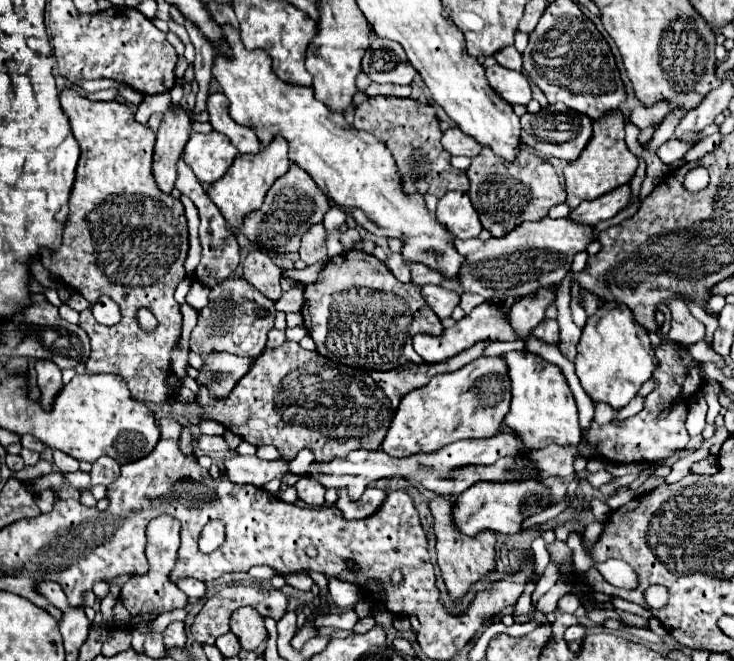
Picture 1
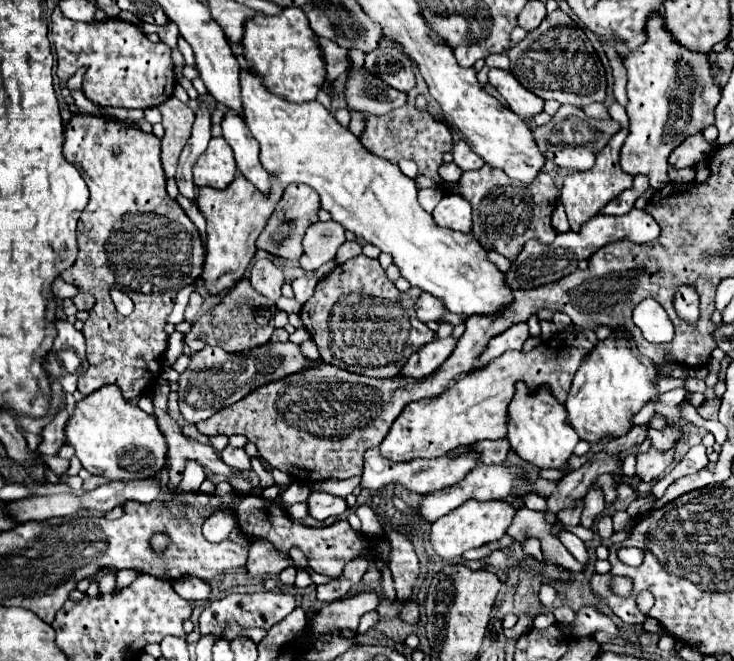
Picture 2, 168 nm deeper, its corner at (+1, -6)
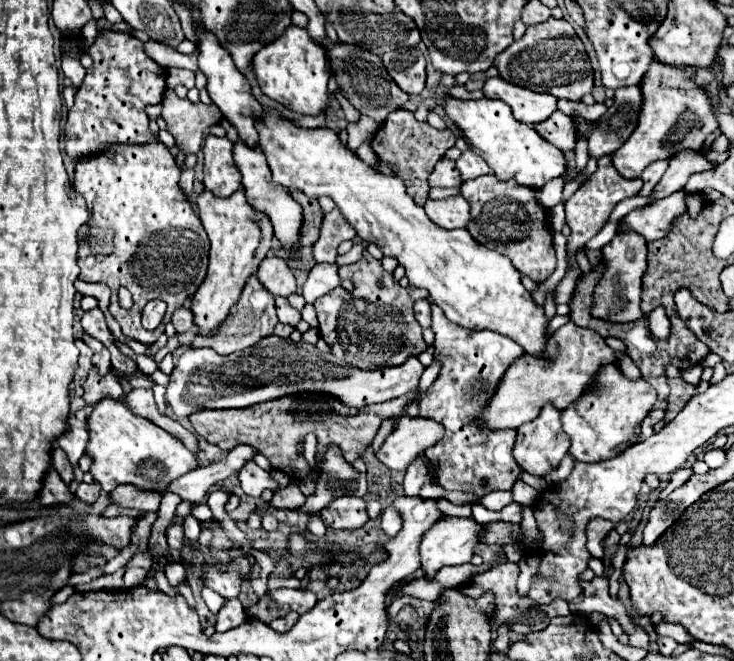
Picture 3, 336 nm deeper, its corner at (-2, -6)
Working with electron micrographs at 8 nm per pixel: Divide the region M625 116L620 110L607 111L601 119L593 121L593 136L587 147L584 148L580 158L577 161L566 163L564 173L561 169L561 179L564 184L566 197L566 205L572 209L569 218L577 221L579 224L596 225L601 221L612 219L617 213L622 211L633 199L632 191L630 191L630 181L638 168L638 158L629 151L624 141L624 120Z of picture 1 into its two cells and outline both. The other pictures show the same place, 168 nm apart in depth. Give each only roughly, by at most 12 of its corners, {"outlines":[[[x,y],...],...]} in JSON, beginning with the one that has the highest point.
{"outlines":[[[607,111],[561,179],[574,210],[629,184],[638,158]],[[626,184],[582,201],[569,218],[587,225],[612,219],[633,200]]]}

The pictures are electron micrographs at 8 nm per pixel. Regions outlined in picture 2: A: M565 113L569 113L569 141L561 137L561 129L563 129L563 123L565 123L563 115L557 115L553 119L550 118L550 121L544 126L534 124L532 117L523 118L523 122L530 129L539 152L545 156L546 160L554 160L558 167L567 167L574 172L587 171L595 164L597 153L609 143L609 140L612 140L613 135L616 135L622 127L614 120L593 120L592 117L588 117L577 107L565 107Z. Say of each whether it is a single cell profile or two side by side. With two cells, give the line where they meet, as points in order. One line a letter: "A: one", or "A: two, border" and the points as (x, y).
A: one

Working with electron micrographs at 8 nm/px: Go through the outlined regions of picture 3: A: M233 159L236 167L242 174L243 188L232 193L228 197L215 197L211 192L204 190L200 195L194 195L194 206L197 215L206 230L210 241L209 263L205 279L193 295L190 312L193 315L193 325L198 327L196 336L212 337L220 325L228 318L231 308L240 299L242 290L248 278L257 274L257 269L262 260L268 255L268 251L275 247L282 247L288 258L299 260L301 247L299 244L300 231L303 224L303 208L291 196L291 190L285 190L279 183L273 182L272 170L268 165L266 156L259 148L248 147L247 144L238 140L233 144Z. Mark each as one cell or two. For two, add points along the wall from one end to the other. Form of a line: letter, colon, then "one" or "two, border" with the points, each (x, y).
A: two, border (243, 188), (245, 199), (267, 217), (273, 228), (275, 242)

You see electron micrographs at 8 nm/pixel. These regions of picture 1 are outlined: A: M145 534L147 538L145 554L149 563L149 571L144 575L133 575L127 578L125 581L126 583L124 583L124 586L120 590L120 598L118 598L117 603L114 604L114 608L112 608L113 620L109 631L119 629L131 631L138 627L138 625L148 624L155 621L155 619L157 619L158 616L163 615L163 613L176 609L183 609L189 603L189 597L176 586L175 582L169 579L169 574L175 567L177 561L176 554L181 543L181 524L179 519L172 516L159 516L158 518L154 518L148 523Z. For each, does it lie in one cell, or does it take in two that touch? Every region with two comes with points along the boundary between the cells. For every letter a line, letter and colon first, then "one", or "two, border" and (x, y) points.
A: one

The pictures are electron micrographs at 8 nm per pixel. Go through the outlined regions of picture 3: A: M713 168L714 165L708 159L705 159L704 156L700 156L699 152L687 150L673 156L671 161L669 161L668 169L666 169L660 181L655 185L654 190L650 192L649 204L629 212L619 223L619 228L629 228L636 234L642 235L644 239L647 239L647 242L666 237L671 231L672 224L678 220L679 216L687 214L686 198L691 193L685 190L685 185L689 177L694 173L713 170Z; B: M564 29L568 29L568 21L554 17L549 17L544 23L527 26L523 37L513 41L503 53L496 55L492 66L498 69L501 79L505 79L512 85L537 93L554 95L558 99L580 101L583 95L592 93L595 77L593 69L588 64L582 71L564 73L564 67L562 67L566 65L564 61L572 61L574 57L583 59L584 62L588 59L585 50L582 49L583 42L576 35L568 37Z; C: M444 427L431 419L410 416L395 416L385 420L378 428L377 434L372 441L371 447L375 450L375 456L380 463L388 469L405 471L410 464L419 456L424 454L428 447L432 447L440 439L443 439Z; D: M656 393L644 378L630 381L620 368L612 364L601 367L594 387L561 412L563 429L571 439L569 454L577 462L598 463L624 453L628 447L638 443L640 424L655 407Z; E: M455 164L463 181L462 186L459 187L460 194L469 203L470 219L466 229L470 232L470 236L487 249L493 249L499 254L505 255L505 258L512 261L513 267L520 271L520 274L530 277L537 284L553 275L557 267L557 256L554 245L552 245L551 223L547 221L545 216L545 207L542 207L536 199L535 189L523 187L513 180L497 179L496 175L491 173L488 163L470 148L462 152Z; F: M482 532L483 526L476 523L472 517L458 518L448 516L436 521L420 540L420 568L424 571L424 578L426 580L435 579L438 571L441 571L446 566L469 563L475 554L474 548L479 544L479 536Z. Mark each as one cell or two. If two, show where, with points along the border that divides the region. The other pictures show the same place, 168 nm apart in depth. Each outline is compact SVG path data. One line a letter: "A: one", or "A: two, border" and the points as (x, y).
A: two, border (684, 189), (680, 188), (649, 204)
B: one
C: two, border (399, 416), (395, 426), (383, 438), (381, 444), (375, 450)
D: one
E: two, border (490, 173), (487, 172), (463, 182)
F: one

